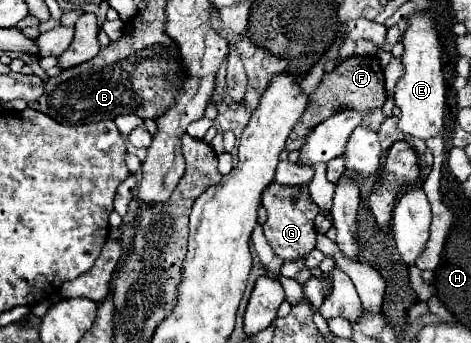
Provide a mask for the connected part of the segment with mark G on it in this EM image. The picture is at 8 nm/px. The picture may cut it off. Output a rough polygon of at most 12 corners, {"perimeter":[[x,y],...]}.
{"perimeter":[[272,182],[262,226],[274,254],[304,258],[316,246],[318,206],[308,186]]}

